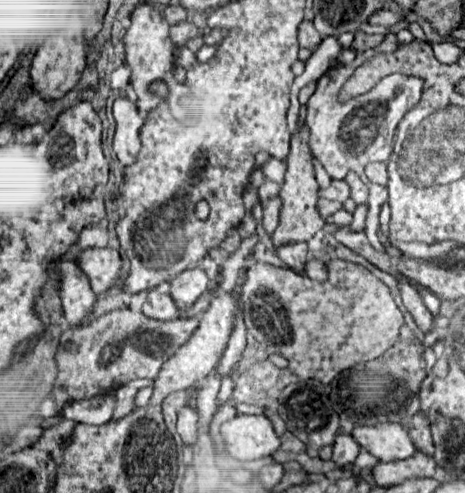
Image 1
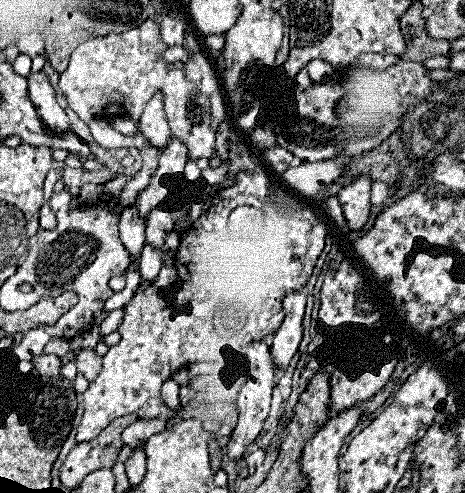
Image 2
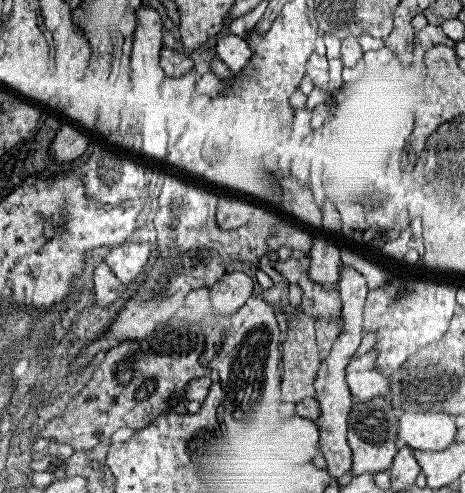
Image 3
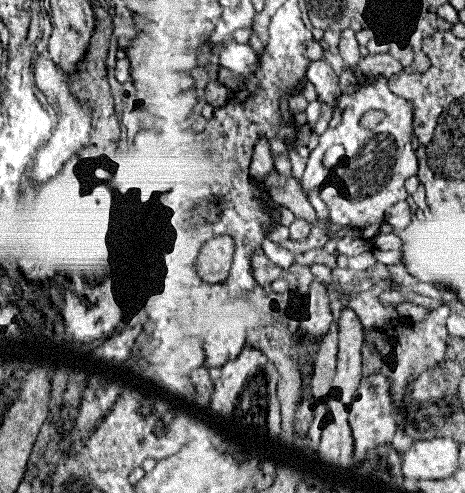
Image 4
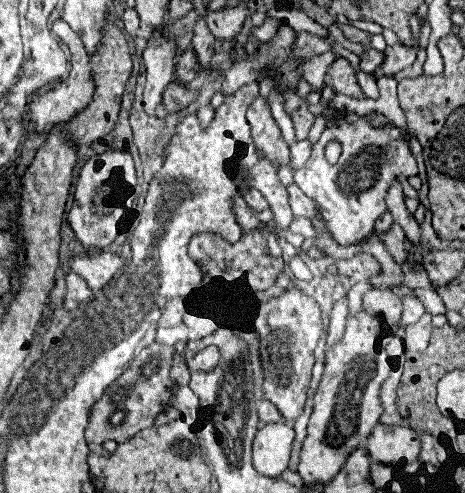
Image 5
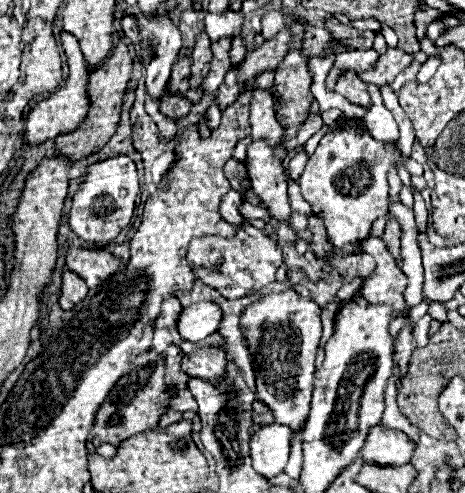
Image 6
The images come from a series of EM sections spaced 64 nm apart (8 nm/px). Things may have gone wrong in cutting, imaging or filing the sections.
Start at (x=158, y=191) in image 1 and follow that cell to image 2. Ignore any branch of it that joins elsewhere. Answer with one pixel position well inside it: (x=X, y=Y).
(x=164, y=329)

